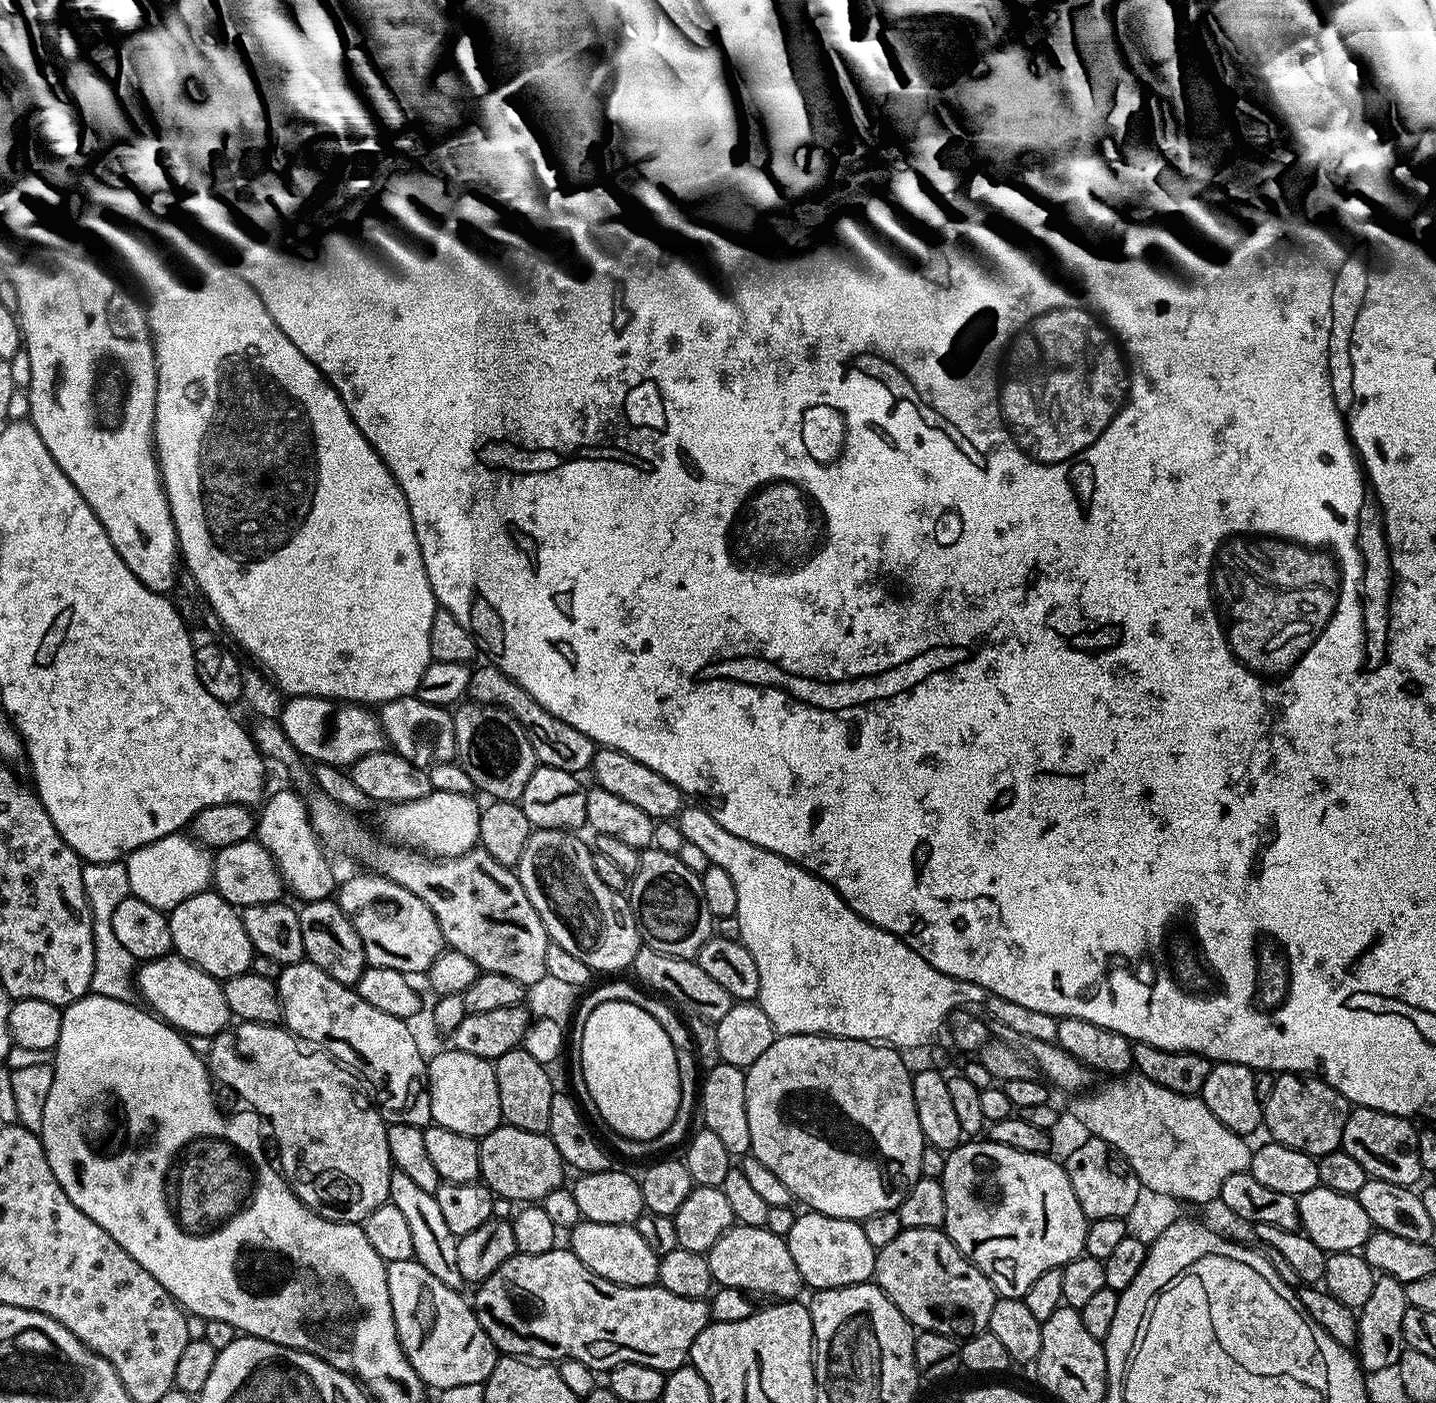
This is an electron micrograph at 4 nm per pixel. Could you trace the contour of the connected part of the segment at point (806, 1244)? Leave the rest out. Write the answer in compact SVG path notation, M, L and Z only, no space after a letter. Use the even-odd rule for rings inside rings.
M808 1210L797 1215L786 1239L801 1281L807 1287L809 1284L812 1290L866 1284L875 1277L878 1249L870 1246L861 1221L843 1220Z

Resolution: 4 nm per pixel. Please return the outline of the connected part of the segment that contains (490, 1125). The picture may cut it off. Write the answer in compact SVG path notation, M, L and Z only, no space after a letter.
M459 1050L437 1055L435 1059L428 1069L432 1123L477 1138L483 1138L500 1127L502 1117L498 1106L498 1090L494 1086L493 1061Z

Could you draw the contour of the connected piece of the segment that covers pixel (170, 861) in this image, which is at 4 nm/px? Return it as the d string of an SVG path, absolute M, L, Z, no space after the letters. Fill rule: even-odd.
M177 834L158 838L134 850L123 861L126 874L129 875L131 895L146 902L146 906L154 906L158 911L167 914L186 902L186 898L209 891L212 884L212 857L213 853L191 835Z

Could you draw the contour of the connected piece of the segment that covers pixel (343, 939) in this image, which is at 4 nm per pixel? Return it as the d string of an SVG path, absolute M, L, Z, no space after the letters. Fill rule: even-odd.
M339 898L310 902L310 906L299 909L302 934L306 934L307 963L312 964L326 978L338 982L338 986L361 989L374 965L366 946L366 938L354 918L351 907Z

